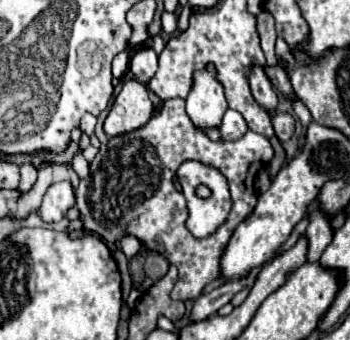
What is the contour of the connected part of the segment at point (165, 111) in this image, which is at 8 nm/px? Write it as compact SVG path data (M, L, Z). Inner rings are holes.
M169 99L163 103L159 115L153 115L143 127L111 137L91 161L91 175L81 179L75 191L83 231L101 237L105 243L117 243L125 235L135 235L147 251L161 253L179 269L179 279L171 297L181 301L197 299L203 289L219 277L219 261L233 229L249 217L257 205L259 191L255 189L255 177L273 157L267 137L253 131L247 131L239 141L229 143L195 141L197 135L197 129L185 113L185 99ZM159 133L165 133L165 139L161 139ZM181 161L201 161L203 165L213 165L229 181L233 209L225 219L225 225L205 239L197 239L189 233L189 229L185 229L185 221L189 217L187 201L173 183Z

